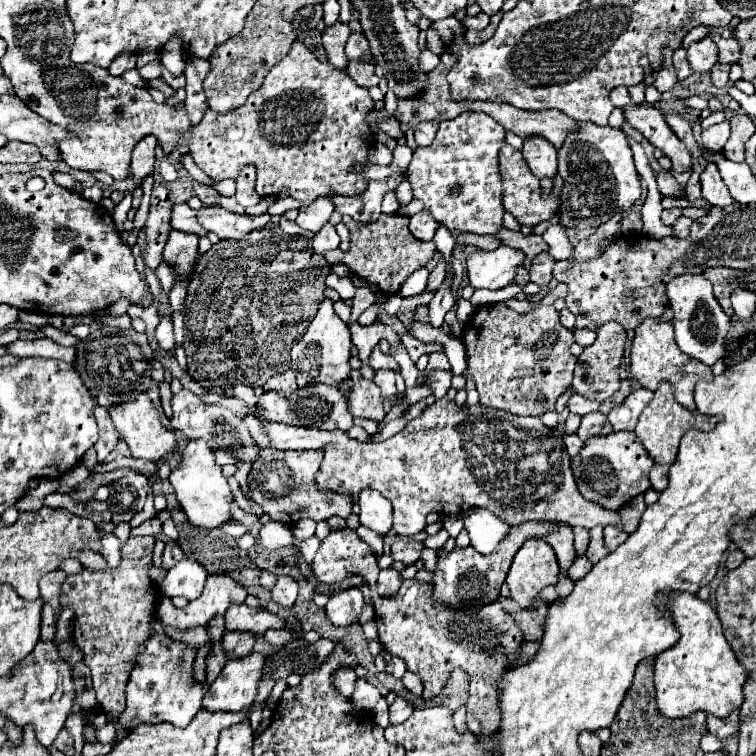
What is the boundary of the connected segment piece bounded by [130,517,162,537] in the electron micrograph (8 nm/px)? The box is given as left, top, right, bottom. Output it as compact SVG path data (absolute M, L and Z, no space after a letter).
M154 517L154 519L148 519L148 521L144 521L140 527L134 527L132 531L130 531L130 535L158 535L160 533L160 529L162 529L162 523Z

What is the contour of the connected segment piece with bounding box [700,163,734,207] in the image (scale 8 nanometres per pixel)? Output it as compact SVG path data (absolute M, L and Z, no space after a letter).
M708 163L708 167L704 169L702 177L700 177L700 183L702 183L702 197L710 203L710 205L716 205L716 207L728 207L734 199L730 197L728 193L728 187L724 185L716 165Z

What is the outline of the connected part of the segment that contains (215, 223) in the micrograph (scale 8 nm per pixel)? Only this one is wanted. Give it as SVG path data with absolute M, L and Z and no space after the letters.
M202 207L196 219L206 231L216 233L220 239L242 239L250 231L262 229L270 221L270 215L234 215L222 207Z

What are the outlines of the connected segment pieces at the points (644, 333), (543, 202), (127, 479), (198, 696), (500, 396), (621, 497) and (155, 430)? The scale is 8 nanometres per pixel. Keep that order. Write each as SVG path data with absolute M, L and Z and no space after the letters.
M644 319L638 327L636 327L636 337L632 341L632 349L630 349L630 379L634 383L638 383L644 389L656 391L658 381L670 381L674 387L674 397L676 401L686 407L686 409L696 409L694 405L694 387L698 381L710 381L712 369L704 363L700 363L698 359L692 359L688 355L684 355L680 351L680 347L676 347L676 339L674 339L674 327L670 321L658 321L658 319Z
M504 143L504 147L500 149L498 155L500 161L500 177L502 177L502 185L504 185L504 195L502 195L502 205L506 211L510 211L520 223L524 225L538 225L540 221L552 219L558 211L560 211L560 195L554 193L554 189L546 195L538 183L538 177L532 175L532 171L528 169L524 157L520 157L520 151L510 147L508 143Z
M128 471L118 481L110 483L110 513L112 523L130 521L138 511L142 511L148 495L148 477L136 471Z
M152 635L146 641L146 651L136 657L138 665L132 671L132 677L126 687L126 711L118 717L118 723L132 731L140 723L172 723L176 727L186 727L192 717L202 707L202 697L206 687L194 683L192 679L192 661L196 649L182 643L172 641L168 635Z
M504 301L478 307L464 325L462 343L468 353L464 379L474 379L484 407L536 417L554 409L556 399L572 383L576 357L570 355L570 345L574 337L570 329L558 323L554 305L540 305L526 315L512 311Z
M612 431L608 435L592 437L584 443L576 459L570 459L572 475L576 479L582 497L600 503L606 509L618 509L624 503L628 503L632 497L650 489L648 471L652 463L654 461L648 457L638 437L630 431Z
M136 393L132 401L120 403L116 407L108 407L108 413L112 417L116 431L120 433L120 439L130 447L132 457L140 457L140 459L148 459L148 461L160 461L172 453L174 443L176 443L174 433L160 423L158 411L154 409L154 405L146 393Z

